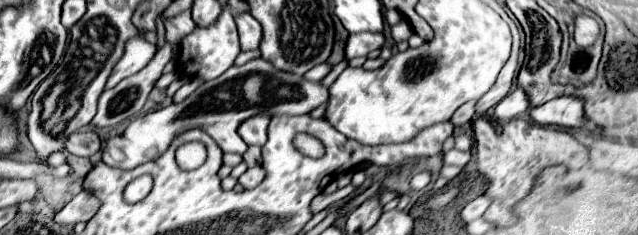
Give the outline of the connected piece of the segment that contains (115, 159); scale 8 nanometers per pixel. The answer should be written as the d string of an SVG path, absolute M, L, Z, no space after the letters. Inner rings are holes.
M256 58L244 66L232 66L232 70L226 70L220 78L212 82L200 84L198 90L184 102L170 104L158 112L150 112L138 118L138 122L130 122L126 134L114 136L110 138L110 142L106 142L102 158L108 166L132 170L140 164L160 158L168 150L172 140L190 128L200 128L208 132L212 138L216 138L218 146L224 152L244 154L246 142L238 134L238 126L244 120L256 114L304 116L318 106L326 106L328 98L328 88L320 82L310 82L302 76L278 72L270 62L264 62L264 58Z

